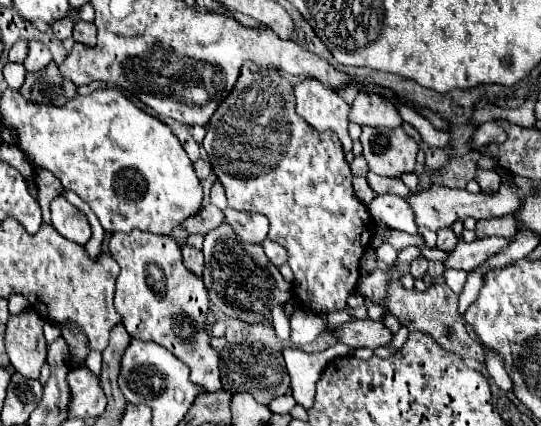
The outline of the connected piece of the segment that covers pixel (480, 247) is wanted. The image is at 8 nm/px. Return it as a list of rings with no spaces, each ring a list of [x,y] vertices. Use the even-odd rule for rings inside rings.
[[[483,238],[483,240],[475,240],[471,244],[467,242],[459,242],[455,246],[455,250],[451,250],[447,254],[447,260],[443,262],[445,270],[449,268],[459,268],[459,270],[471,270],[475,266],[479,266],[485,258],[493,256],[497,250],[509,246],[509,242],[503,242],[503,238]]]

